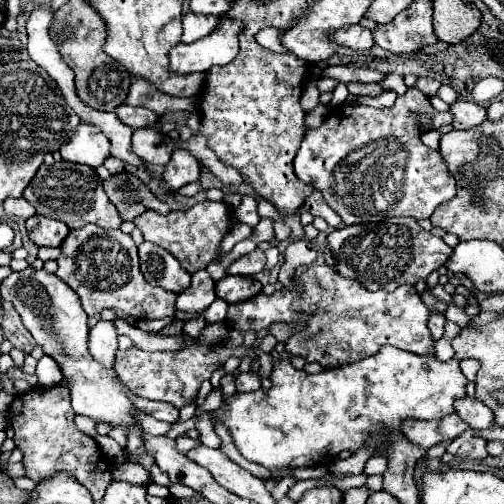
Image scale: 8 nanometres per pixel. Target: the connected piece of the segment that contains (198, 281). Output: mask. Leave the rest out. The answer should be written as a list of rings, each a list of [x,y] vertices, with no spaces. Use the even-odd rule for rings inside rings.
[[[196,271],[192,275],[192,285],[178,295],[176,307],[180,311],[192,311],[202,315],[214,299],[216,299],[216,293],[214,293],[212,277],[208,275],[208,271]]]

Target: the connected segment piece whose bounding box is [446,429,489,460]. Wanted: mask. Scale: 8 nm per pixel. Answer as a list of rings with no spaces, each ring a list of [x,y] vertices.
[[[470,429],[466,433],[462,433],[460,437],[456,437],[452,441],[452,447],[448,445],[446,447],[448,453],[452,453],[454,457],[469,458],[482,460],[488,457],[488,452],[486,451],[486,439],[482,437],[474,437],[470,433]]]

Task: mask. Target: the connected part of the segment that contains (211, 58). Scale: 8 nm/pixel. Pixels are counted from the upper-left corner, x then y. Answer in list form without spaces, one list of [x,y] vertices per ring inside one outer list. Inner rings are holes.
[[[224,19],[210,35],[194,41],[194,43],[180,43],[170,51],[170,69],[178,75],[188,75],[188,73],[206,73],[214,65],[228,65],[236,55],[238,55],[238,35],[244,31],[244,25],[240,21],[228,21]]]

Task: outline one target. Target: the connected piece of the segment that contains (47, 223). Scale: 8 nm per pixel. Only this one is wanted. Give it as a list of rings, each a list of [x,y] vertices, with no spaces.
[[[34,215],[26,221],[26,229],[28,229],[28,237],[32,243],[36,243],[38,247],[60,247],[62,241],[68,237],[70,229],[56,221],[56,219],[48,219],[48,217],[40,217]]]

